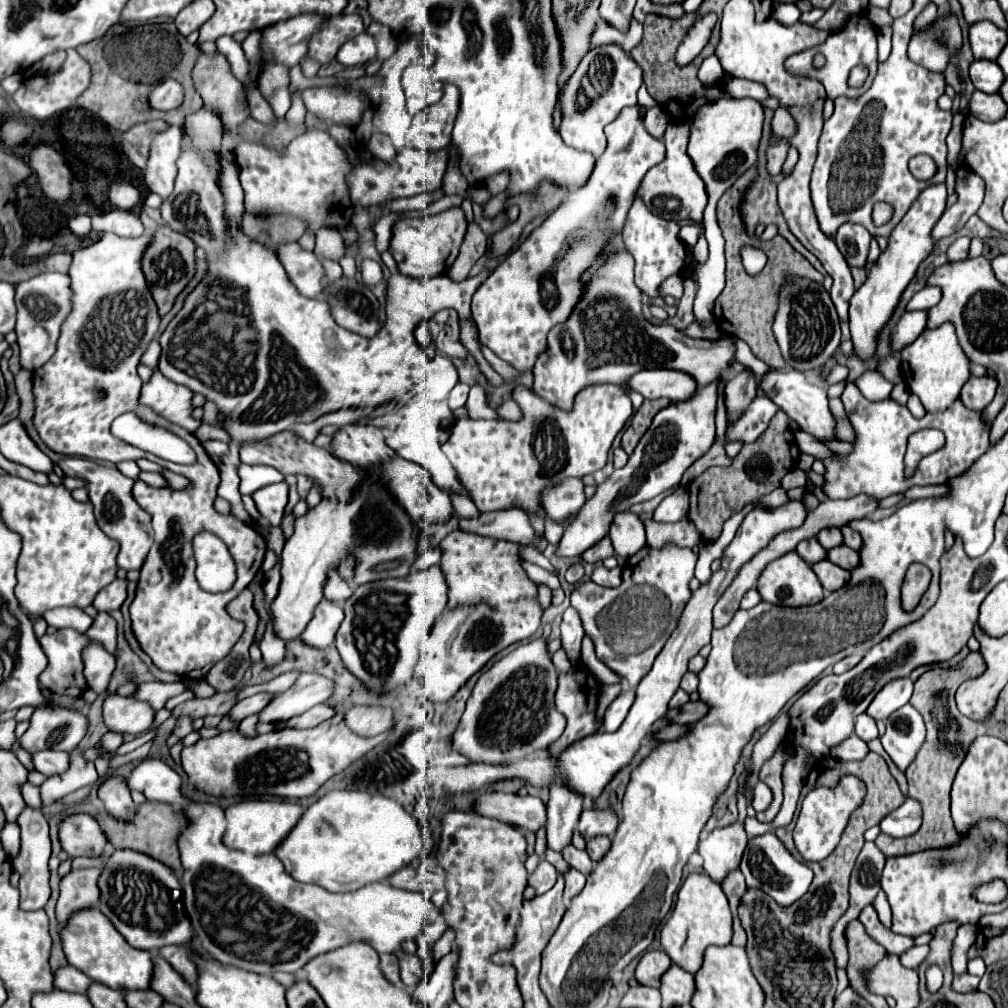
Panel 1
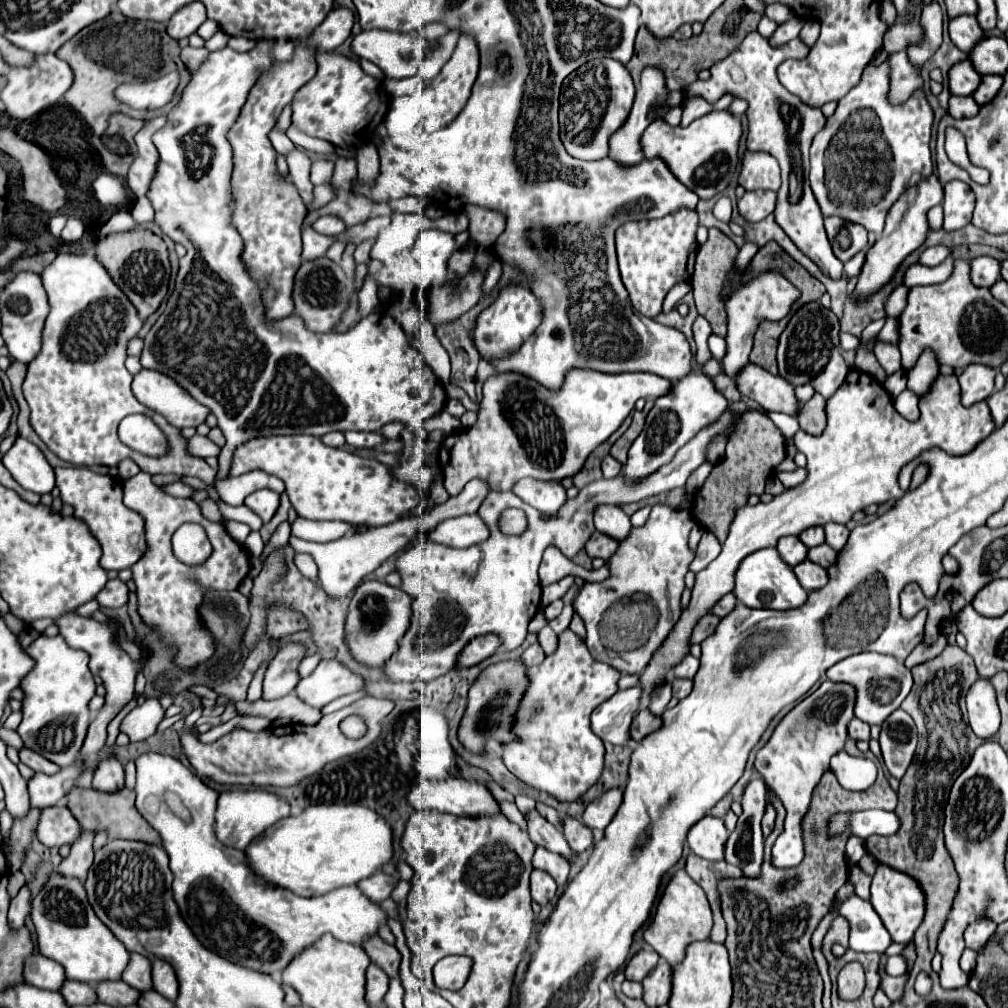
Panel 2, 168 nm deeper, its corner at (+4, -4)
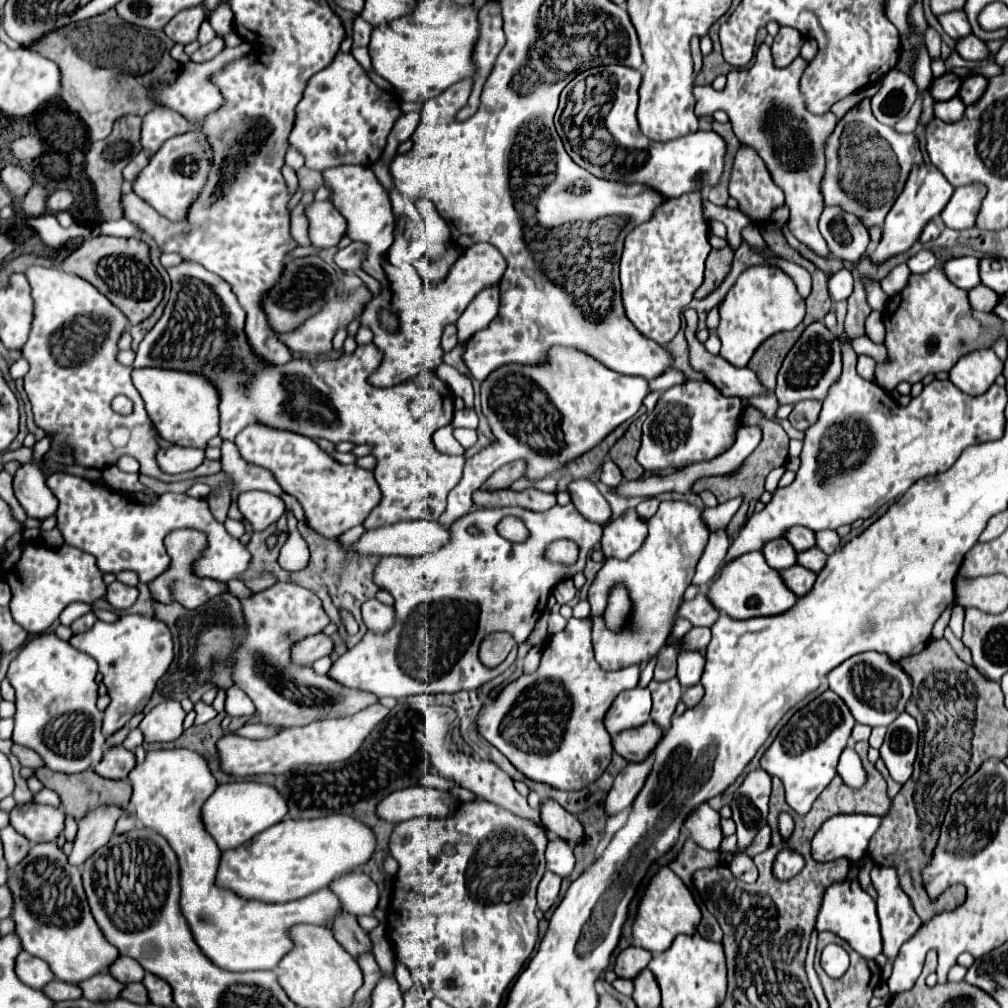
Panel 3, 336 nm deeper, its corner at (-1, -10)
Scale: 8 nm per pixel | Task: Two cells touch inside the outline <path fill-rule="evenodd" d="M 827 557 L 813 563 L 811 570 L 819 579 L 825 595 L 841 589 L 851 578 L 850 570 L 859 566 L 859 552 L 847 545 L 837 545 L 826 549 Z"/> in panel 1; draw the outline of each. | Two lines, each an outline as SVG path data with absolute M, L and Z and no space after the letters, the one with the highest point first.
M845 544L826 549L826 551L826 558L843 569L851 570L859 566L859 552L850 549Z
M827 558L810 566L817 579L819 579L825 595L841 589L851 578L850 570L843 569L839 565L835 565L835 563L831 563Z

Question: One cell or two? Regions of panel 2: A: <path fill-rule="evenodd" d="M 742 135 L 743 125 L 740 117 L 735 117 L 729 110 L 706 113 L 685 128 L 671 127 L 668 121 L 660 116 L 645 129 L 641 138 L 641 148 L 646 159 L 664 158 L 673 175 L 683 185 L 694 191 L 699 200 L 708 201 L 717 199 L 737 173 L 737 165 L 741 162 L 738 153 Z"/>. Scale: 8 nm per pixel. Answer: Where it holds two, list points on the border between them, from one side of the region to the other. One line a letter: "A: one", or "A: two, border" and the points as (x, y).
A: one

